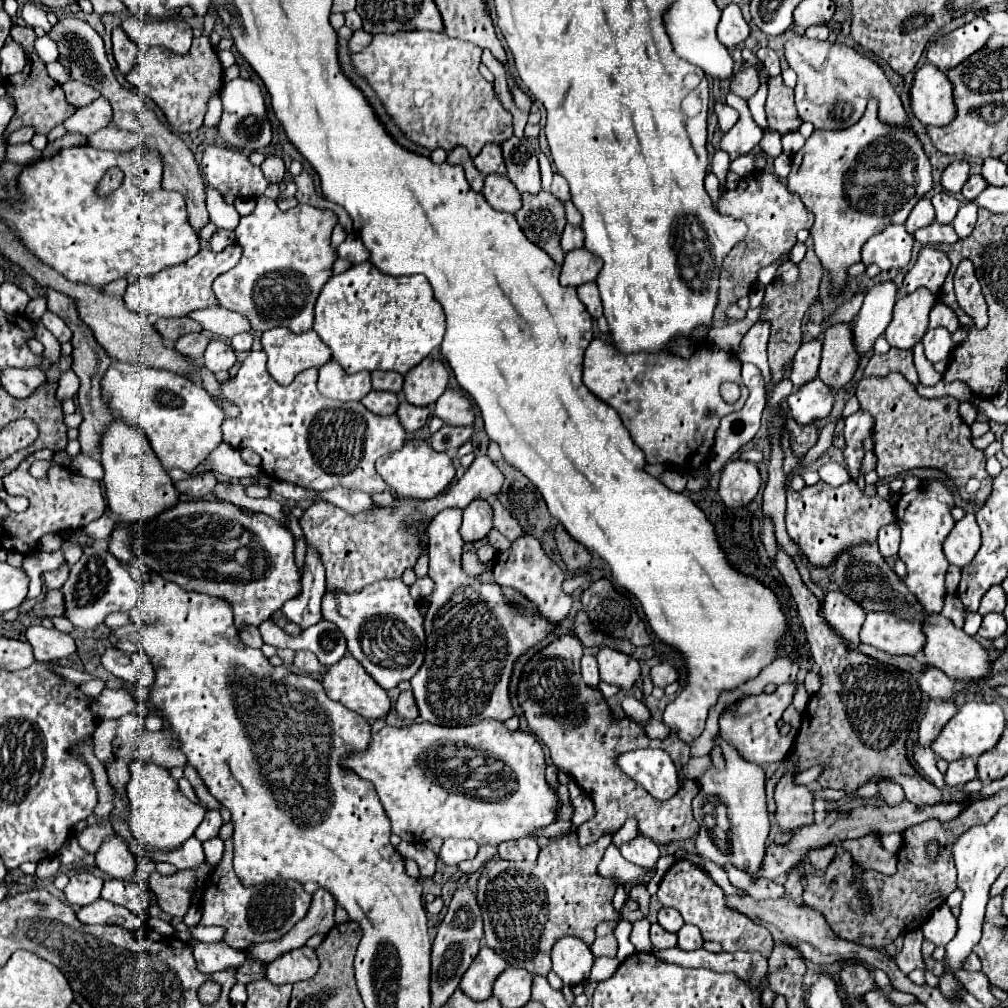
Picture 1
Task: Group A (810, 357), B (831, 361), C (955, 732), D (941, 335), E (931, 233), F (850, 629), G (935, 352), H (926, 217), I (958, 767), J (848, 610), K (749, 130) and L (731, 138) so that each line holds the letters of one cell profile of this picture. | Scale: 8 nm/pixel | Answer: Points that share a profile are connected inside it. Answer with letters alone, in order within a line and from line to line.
A
B
C
D G
E
F J
H
I
K L

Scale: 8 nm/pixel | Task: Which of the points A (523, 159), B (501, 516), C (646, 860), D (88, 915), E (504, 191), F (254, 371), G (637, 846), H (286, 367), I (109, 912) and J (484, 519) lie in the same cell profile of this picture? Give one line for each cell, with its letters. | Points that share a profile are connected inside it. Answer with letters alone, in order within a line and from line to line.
A
B
C G
D I
E
F
H
J

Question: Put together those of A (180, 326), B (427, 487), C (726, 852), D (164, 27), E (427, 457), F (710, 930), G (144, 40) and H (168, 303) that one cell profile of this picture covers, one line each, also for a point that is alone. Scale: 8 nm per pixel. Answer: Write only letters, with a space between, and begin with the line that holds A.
A
B E
C
D G
F
H

